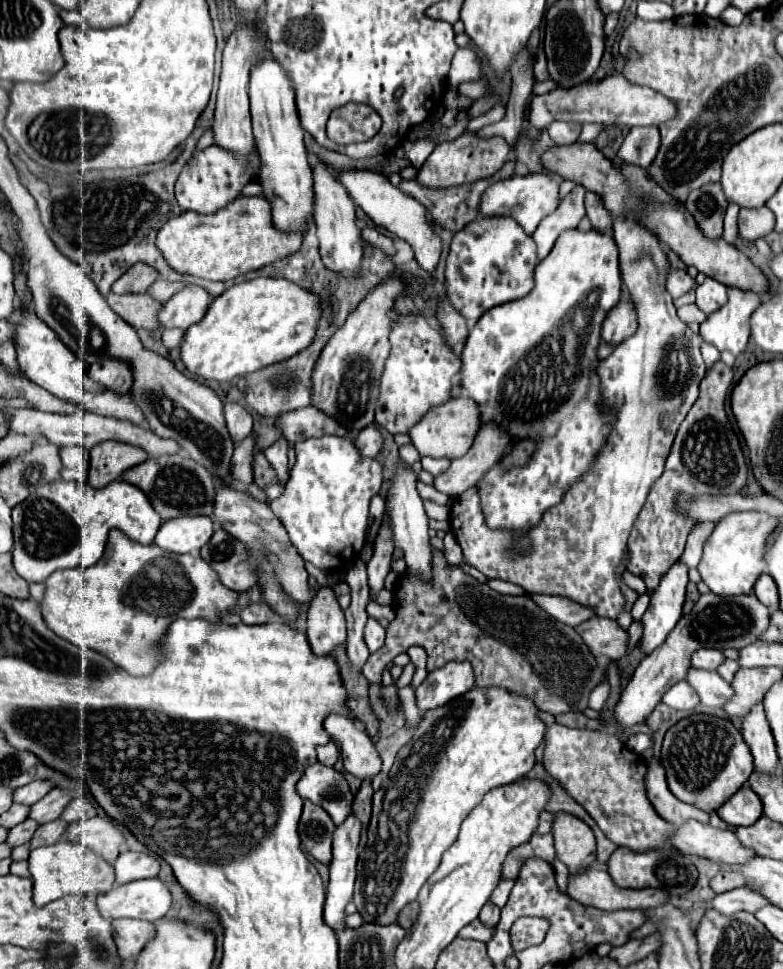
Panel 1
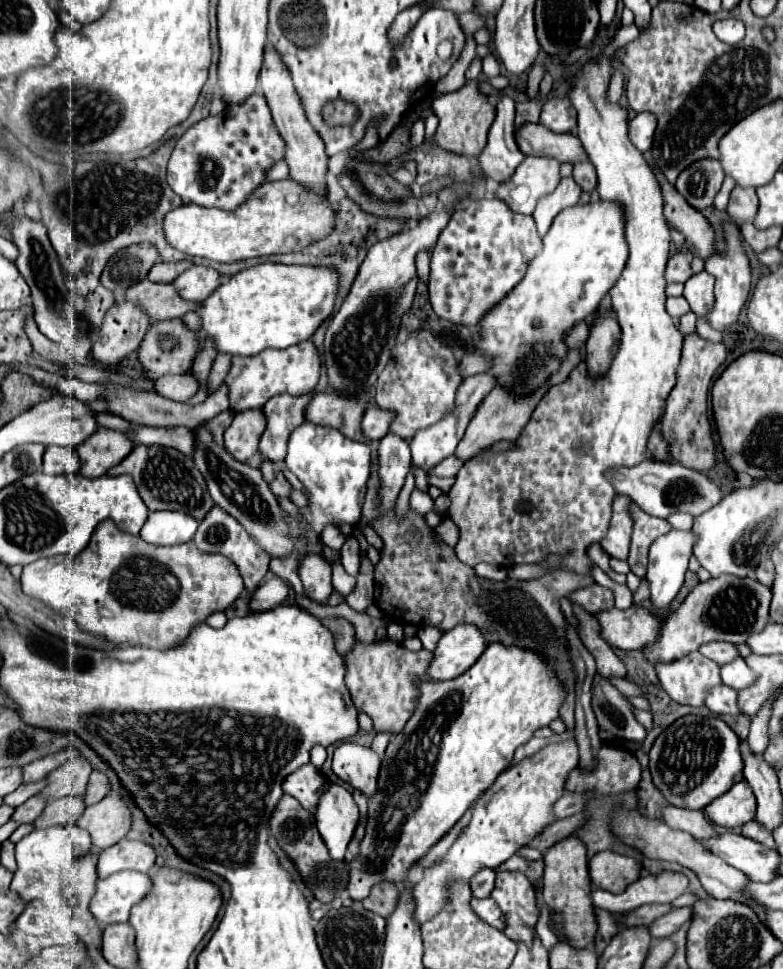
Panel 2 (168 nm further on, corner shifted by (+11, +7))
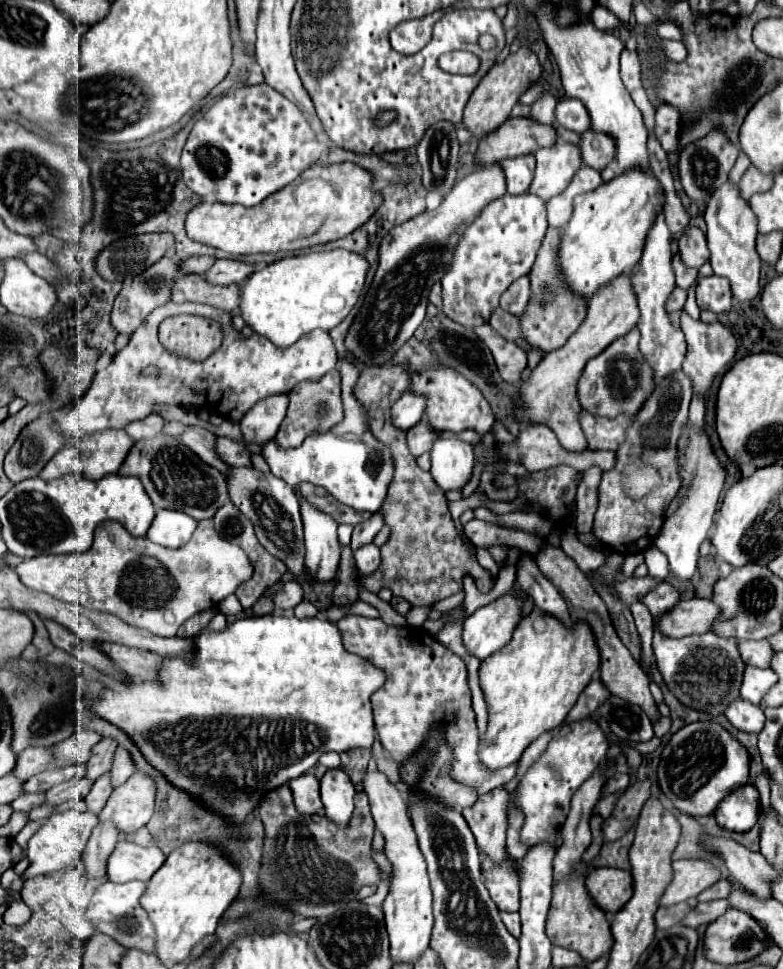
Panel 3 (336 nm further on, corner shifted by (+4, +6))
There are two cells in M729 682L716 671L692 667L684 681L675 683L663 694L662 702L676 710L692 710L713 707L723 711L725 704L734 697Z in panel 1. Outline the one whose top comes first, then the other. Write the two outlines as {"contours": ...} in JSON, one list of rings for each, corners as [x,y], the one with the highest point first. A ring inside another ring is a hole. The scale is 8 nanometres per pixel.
{"contours":[[[[692,667],[686,678],[687,682],[693,686],[695,692],[700,697],[700,707],[713,707],[723,711],[725,704],[734,697],[735,691],[729,682],[721,678],[716,671],[708,671],[706,669],[697,669]]],[[[687,680],[675,683],[663,694],[662,702],[676,710],[695,711],[700,707],[700,697]]]]}

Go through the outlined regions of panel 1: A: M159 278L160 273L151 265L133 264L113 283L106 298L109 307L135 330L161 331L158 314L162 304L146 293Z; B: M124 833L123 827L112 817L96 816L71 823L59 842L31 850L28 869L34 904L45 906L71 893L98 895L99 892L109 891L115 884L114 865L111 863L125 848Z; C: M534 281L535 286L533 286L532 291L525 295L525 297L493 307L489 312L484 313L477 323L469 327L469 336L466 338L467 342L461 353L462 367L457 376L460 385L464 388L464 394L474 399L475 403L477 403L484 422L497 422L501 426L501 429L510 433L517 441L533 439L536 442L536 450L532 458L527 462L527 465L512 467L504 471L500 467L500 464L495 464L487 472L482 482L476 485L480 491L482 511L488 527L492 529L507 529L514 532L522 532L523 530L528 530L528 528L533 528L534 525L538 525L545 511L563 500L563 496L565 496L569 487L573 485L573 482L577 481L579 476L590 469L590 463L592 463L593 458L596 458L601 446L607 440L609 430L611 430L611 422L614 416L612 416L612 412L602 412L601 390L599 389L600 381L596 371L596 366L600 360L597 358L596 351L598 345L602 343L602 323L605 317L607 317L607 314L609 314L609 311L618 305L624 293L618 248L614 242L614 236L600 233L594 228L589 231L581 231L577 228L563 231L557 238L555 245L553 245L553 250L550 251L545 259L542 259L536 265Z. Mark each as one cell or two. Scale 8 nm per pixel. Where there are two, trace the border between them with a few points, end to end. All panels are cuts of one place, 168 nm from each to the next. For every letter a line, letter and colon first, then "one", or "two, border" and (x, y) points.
A: two, border (110, 292), (117, 294), (145, 292)
B: two, border (62, 840), (68, 839), (83, 843), (110, 863)
C: one

